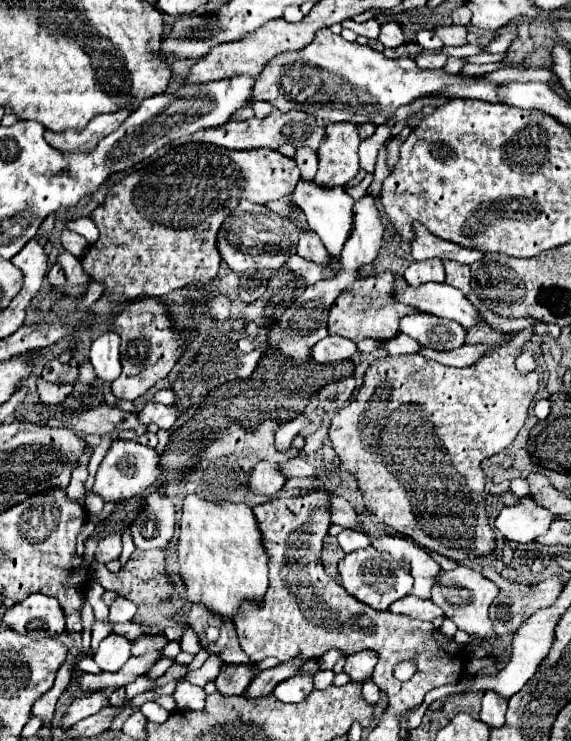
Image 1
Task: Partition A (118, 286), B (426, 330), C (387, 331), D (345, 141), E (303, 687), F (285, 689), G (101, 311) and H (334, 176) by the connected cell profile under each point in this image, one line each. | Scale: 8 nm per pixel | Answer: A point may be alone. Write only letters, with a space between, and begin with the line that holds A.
A G
B
C
D H
E F

